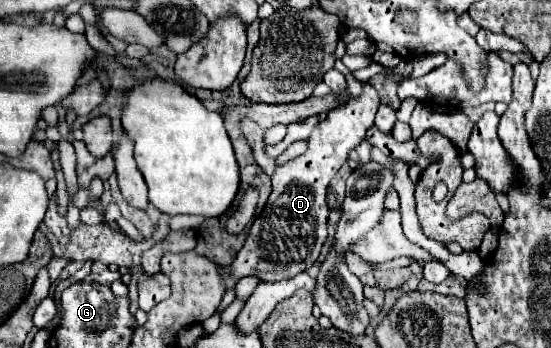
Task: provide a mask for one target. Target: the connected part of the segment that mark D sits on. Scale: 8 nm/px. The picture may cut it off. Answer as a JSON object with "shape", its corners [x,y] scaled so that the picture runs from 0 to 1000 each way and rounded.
{"shape":[[[661,239],[661,261],[650,284],[635,284],[628,302],[595,325],[595,342],[555,399],[559,428],[544,451],[505,480],[494,503],[494,555],[461,629],[443,710],[417,761],[417,796],[465,796],[472,807],[512,807],[559,779],[574,750],[595,681],[592,543],[613,486],[628,468],[632,440],[664,394],[664,376],[679,359],[686,313],[686,267],[675,244]]]}

